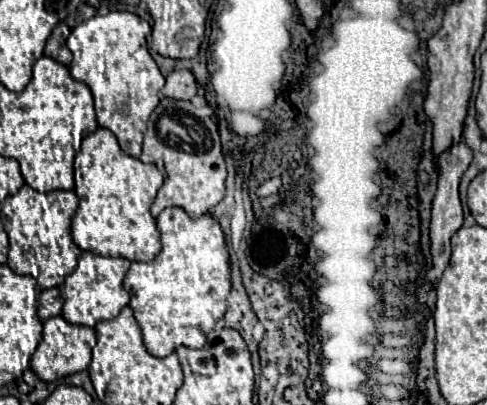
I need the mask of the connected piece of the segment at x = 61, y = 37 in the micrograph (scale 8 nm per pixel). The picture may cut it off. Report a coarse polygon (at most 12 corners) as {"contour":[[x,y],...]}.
{"contour":[[61,22],[47,40],[45,54],[69,66],[69,28]]}

